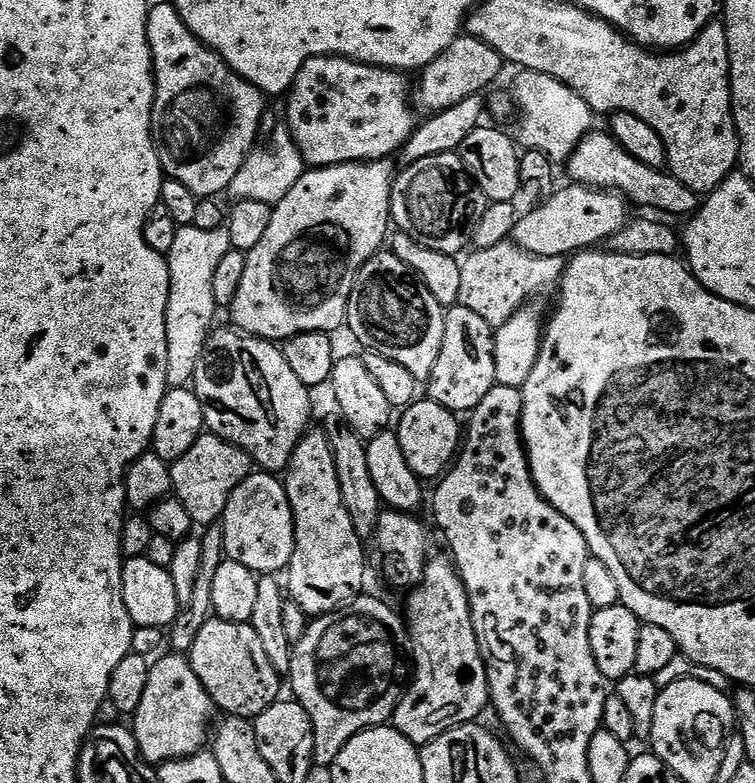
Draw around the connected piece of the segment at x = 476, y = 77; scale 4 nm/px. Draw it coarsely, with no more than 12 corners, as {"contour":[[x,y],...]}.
{"contour":[[461,34],[422,70],[415,107],[435,114],[481,95],[506,62]]}

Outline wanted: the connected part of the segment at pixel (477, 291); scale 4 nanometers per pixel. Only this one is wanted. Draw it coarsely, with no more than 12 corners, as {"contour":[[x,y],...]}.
{"contour":[[507,240],[461,261],[459,305],[493,328],[555,285],[562,256]]}

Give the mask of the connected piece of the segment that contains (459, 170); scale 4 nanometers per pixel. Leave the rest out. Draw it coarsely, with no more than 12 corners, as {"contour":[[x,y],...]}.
{"contour":[[456,152],[407,165],[391,223],[456,256],[489,206]]}

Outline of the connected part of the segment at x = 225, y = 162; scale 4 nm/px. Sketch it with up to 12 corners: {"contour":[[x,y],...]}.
{"contour":[[149,7],[152,137],[165,177],[227,193],[266,97]]}

